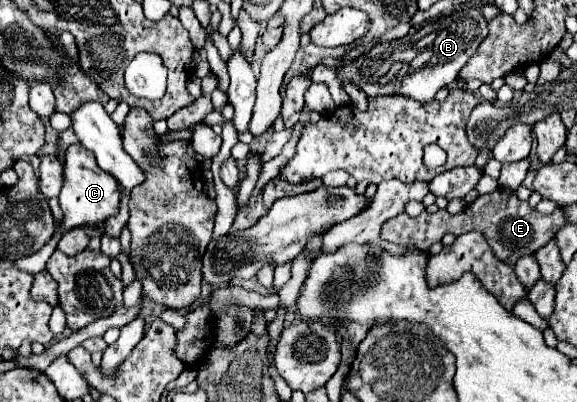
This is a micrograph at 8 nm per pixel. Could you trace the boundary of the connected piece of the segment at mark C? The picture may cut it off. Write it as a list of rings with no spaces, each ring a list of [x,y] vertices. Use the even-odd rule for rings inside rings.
[[[71,144],[67,148],[67,162],[65,162],[65,182],[59,194],[59,206],[63,212],[61,224],[65,228],[77,228],[77,226],[95,226],[105,222],[109,216],[115,216],[119,212],[121,202],[121,188],[115,176],[109,172],[103,172],[99,164],[95,164],[95,154],[87,152],[81,144]]]

